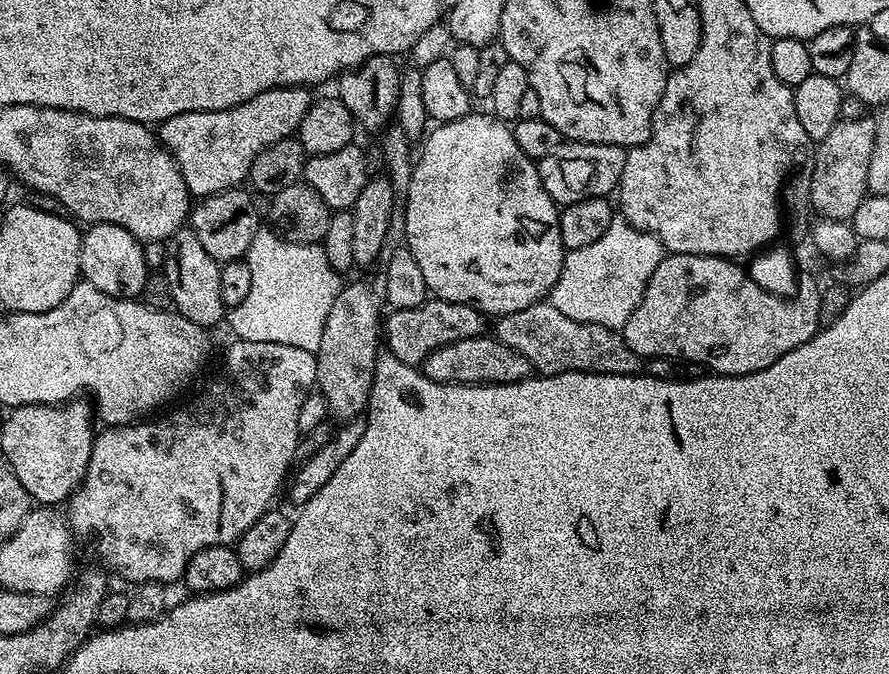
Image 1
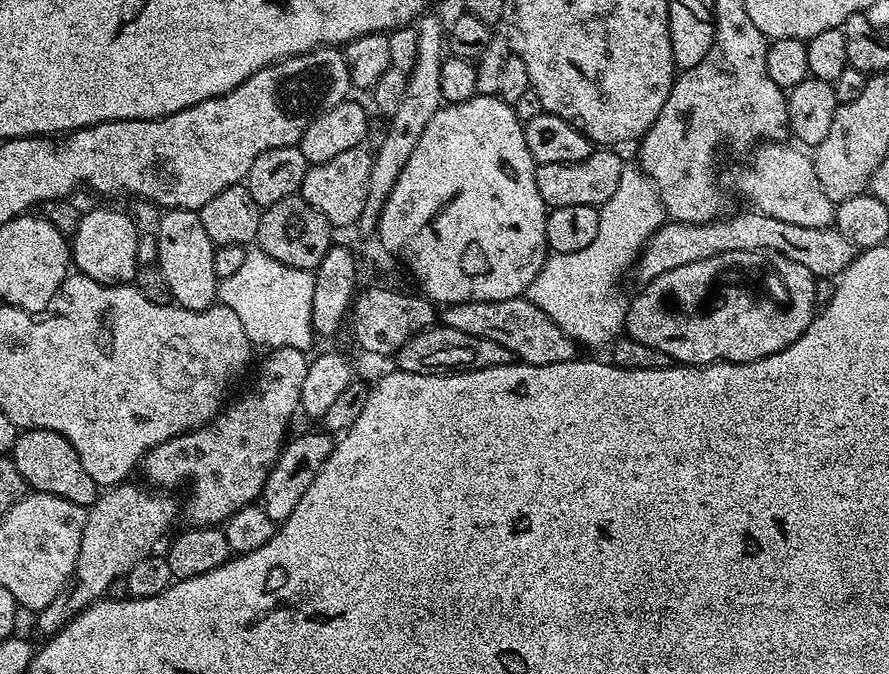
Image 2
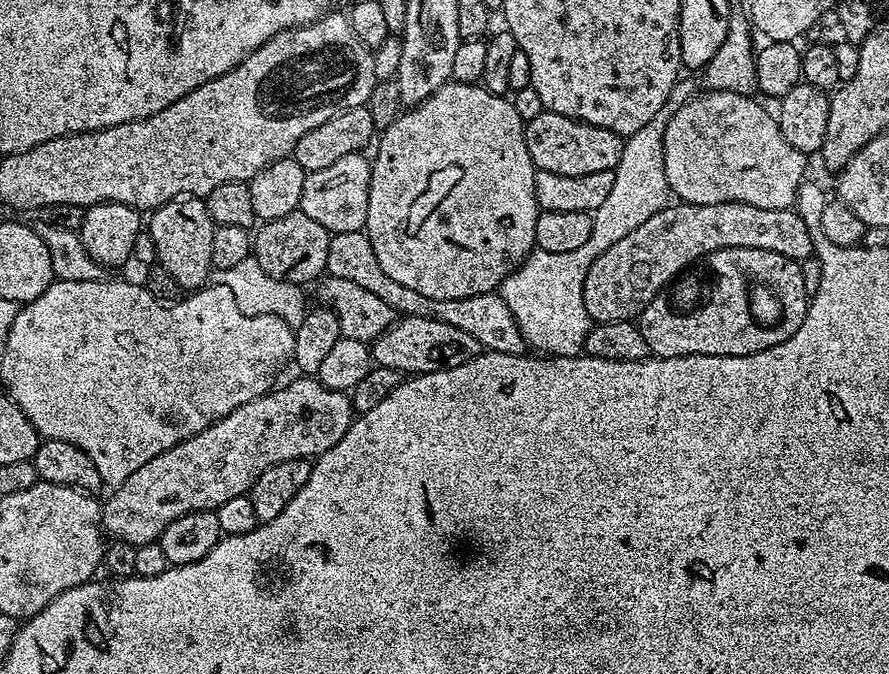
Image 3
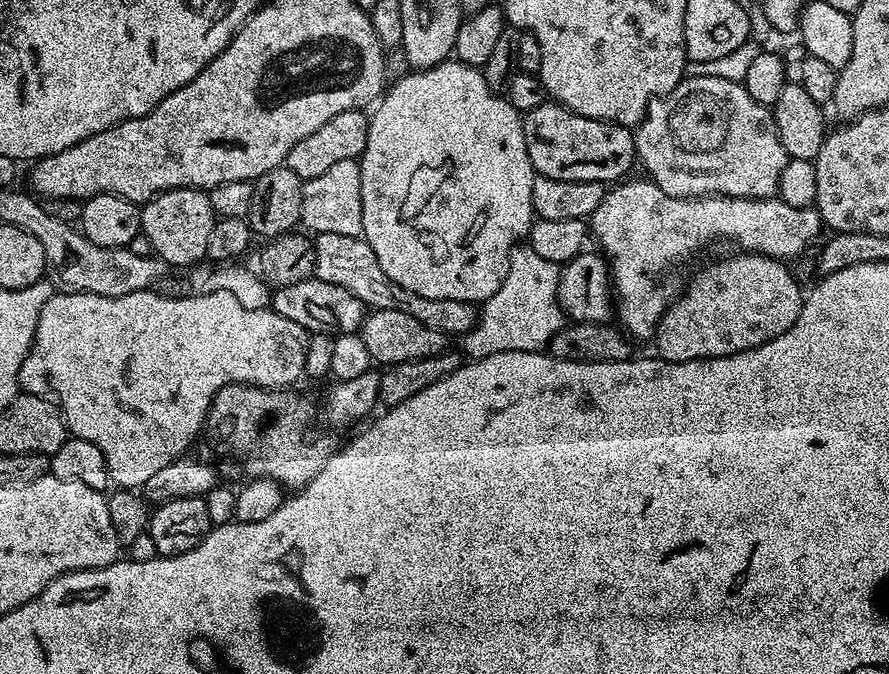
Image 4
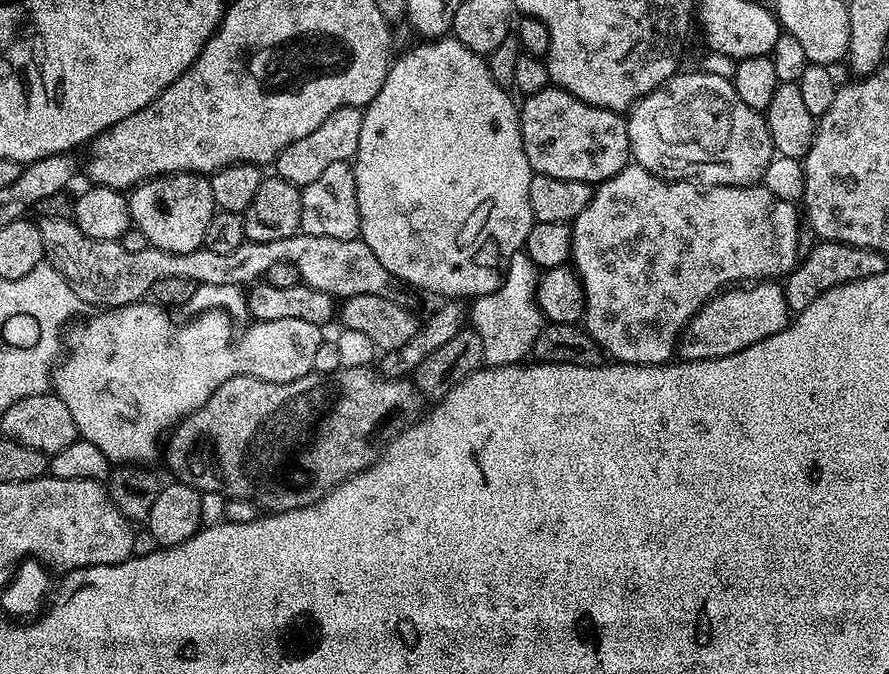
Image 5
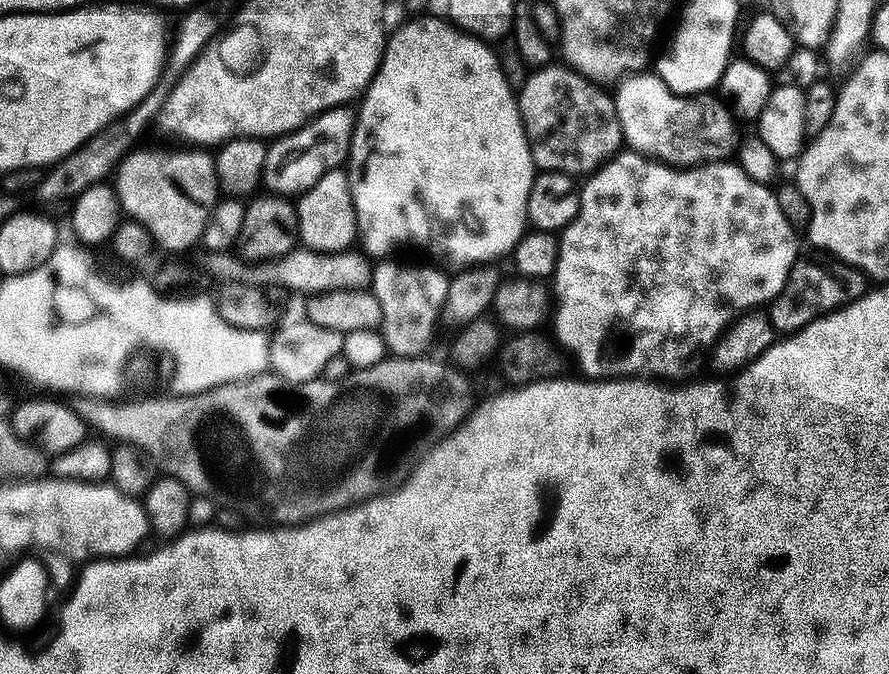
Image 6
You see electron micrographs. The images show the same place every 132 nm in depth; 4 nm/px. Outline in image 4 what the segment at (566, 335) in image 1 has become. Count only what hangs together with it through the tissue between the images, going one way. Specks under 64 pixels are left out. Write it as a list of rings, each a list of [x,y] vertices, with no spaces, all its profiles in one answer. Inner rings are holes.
[[[319,234],[314,240],[315,247],[315,279],[322,282],[334,282],[334,286],[342,286],[354,294],[369,309],[385,308],[386,310],[402,310],[402,314],[411,314],[430,326],[430,330],[438,330],[449,338],[463,338],[477,323],[478,312],[467,300],[451,300],[450,298],[422,298],[422,294],[414,294],[414,290],[406,290],[390,278],[378,266],[378,258],[374,258],[374,250],[364,239],[346,234]]]

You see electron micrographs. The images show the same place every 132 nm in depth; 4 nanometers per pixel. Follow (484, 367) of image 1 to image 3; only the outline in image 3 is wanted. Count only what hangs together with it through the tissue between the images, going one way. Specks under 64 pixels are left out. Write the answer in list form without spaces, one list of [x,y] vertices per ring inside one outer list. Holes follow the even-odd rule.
[[[400,316],[395,324],[391,324],[382,335],[370,345],[371,359],[381,368],[393,368],[401,374],[427,376],[438,370],[446,370],[454,366],[462,366],[462,362],[470,362],[479,356],[482,349],[478,338],[474,338],[446,322],[438,322],[434,318],[418,318],[417,316]]]

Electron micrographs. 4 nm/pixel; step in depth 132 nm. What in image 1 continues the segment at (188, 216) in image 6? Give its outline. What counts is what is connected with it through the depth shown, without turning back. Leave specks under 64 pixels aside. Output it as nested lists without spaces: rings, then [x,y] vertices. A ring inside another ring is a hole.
[[[191,227],[179,228],[165,243],[165,262],[162,269],[166,282],[170,282],[172,308],[188,321],[203,328],[223,321],[226,314],[222,302],[222,282],[220,281],[220,264],[206,254],[198,234]]]

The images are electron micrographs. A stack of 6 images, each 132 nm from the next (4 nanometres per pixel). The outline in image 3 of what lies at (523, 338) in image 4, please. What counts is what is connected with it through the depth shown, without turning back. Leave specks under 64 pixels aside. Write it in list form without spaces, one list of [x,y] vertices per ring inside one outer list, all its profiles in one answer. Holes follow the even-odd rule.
[[[672,100],[662,102],[662,110],[658,110],[658,114],[654,114],[654,118],[650,118],[650,122],[642,126],[642,130],[626,137],[622,146],[622,158],[618,158],[618,166],[614,170],[614,186],[610,190],[610,195],[602,202],[602,206],[598,206],[598,210],[592,213],[590,238],[586,238],[584,245],[562,254],[550,254],[550,250],[535,247],[523,264],[519,264],[515,272],[500,284],[499,294],[506,302],[506,306],[510,306],[510,312],[518,322],[519,329],[522,330],[524,341],[531,349],[551,357],[576,356],[583,353],[586,334],[592,329],[594,323],[586,312],[586,302],[582,298],[582,290],[590,266],[594,266],[596,259],[606,250],[610,250],[614,242],[622,242],[622,238],[626,238],[630,230],[642,226],[646,218],[654,218],[658,210],[667,208],[670,203],[670,189],[666,182],[666,162],[664,161],[664,135],[666,126],[670,118],[674,118],[675,113],[676,108]]]

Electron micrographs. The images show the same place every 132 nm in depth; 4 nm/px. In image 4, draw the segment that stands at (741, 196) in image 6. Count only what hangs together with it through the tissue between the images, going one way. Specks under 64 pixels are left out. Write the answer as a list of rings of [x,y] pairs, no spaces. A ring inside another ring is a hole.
[[[625,179],[605,191],[598,210],[591,214],[590,232],[594,240],[600,243],[599,251],[610,265],[610,287],[614,293],[615,315],[620,315],[619,323],[623,331],[637,341],[651,341],[655,337],[662,314],[678,295],[676,271],[699,248],[706,247],[714,240],[729,240],[745,253],[770,256],[773,260],[784,262],[789,259],[787,256],[795,257],[798,250],[813,243],[817,239],[816,235],[822,231],[820,211],[814,206],[795,208],[779,198],[747,200],[741,196],[668,196],[651,179],[632,179]]]

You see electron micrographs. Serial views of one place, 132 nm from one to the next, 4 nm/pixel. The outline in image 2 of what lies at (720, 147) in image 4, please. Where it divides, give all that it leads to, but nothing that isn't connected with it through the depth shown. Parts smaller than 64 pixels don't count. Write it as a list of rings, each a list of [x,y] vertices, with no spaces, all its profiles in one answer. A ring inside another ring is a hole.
[[[764,142],[753,147],[752,157],[737,176],[736,184],[741,194],[752,203],[749,205],[770,218],[778,218],[794,226],[831,228],[836,222],[836,205],[822,191],[818,174],[814,174],[811,155],[796,148],[791,148],[788,142]]]

